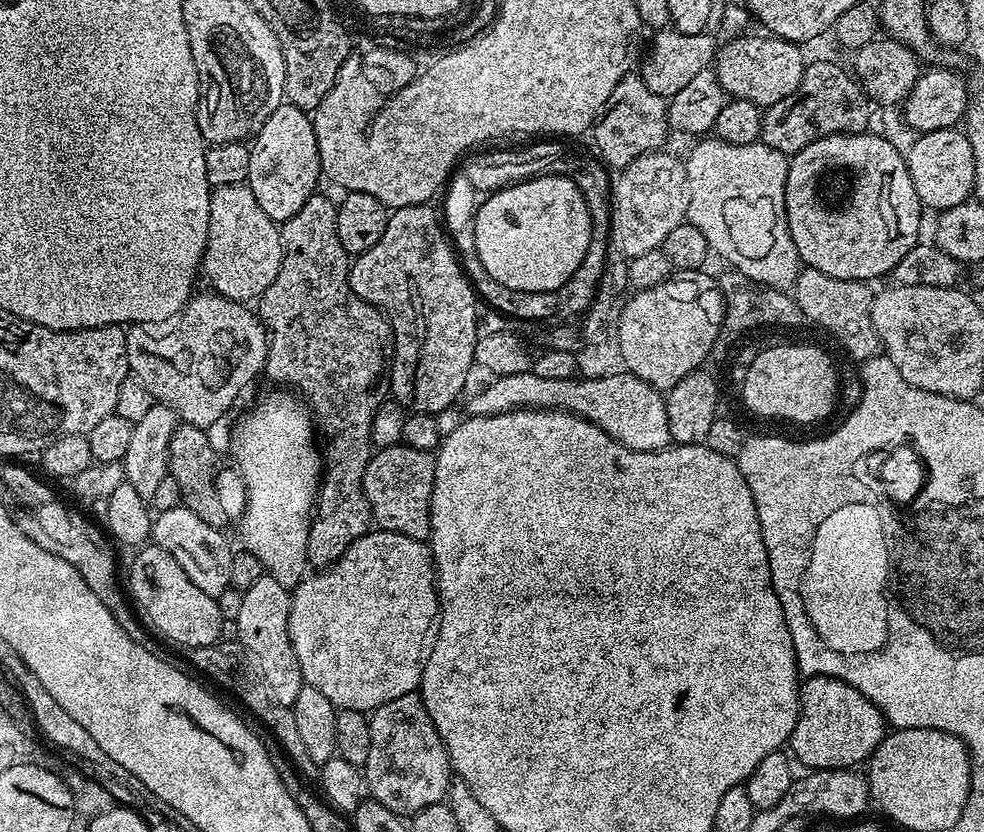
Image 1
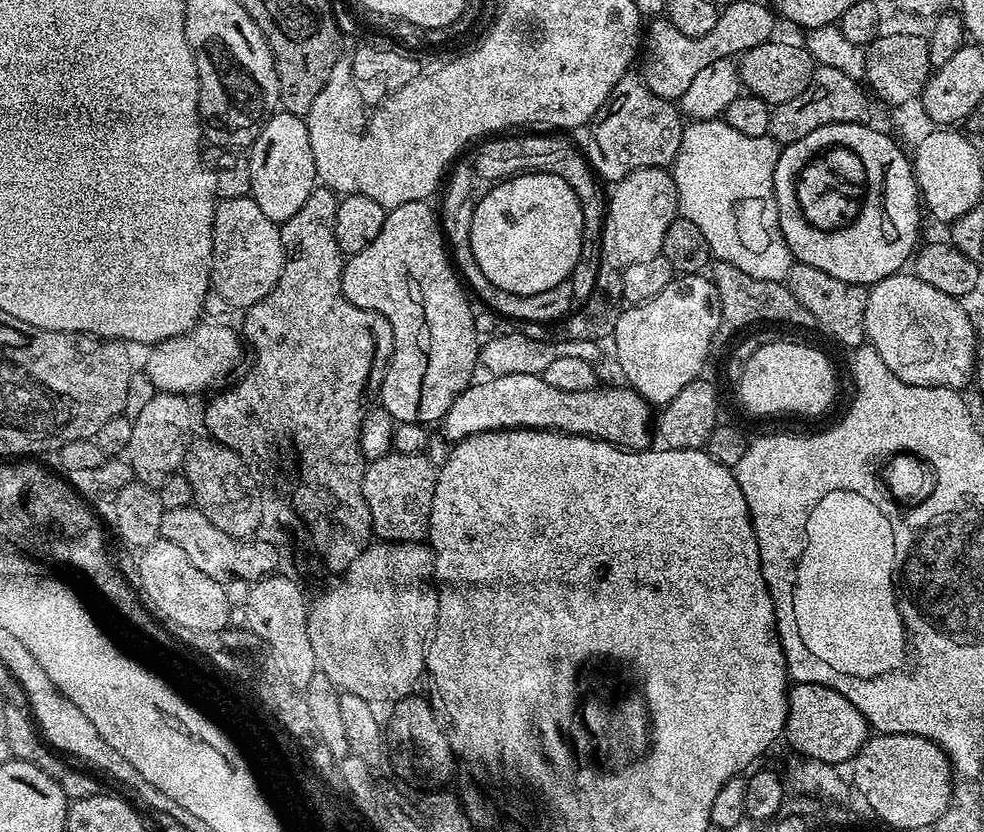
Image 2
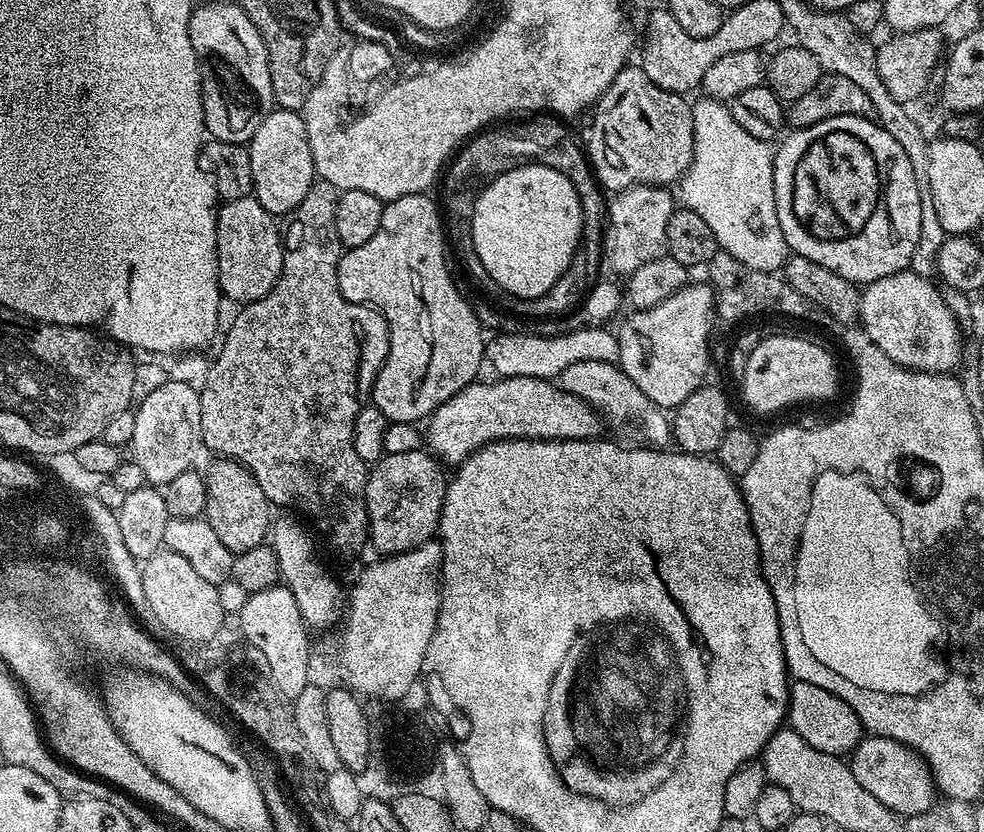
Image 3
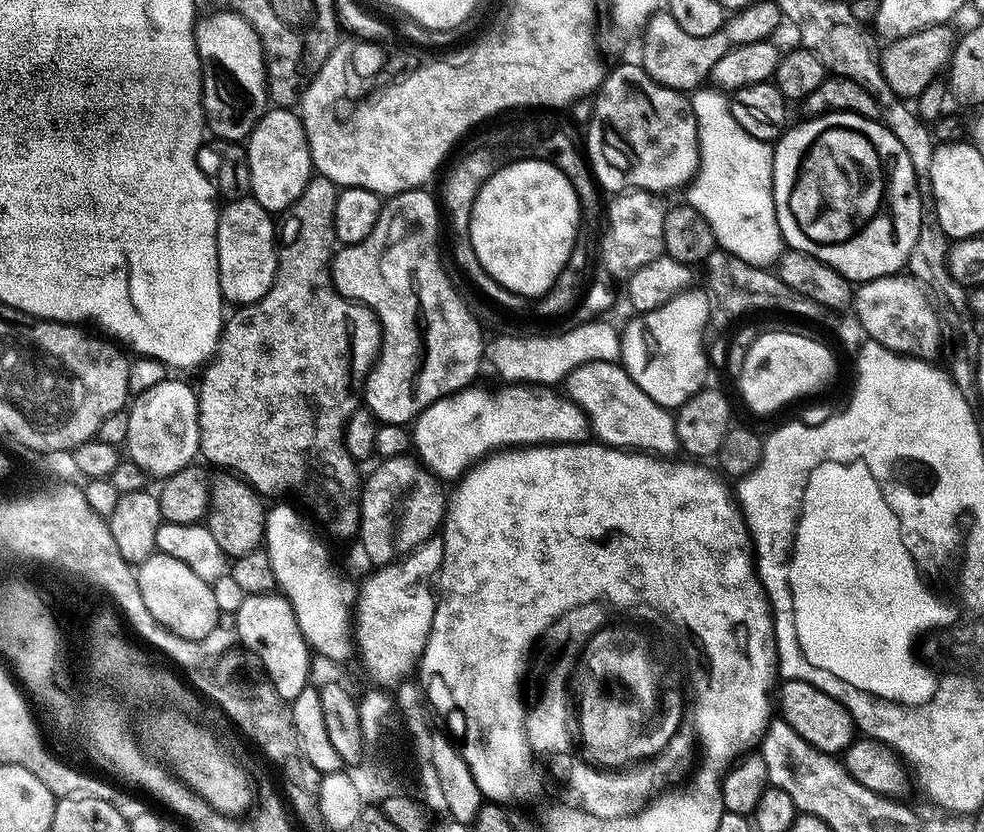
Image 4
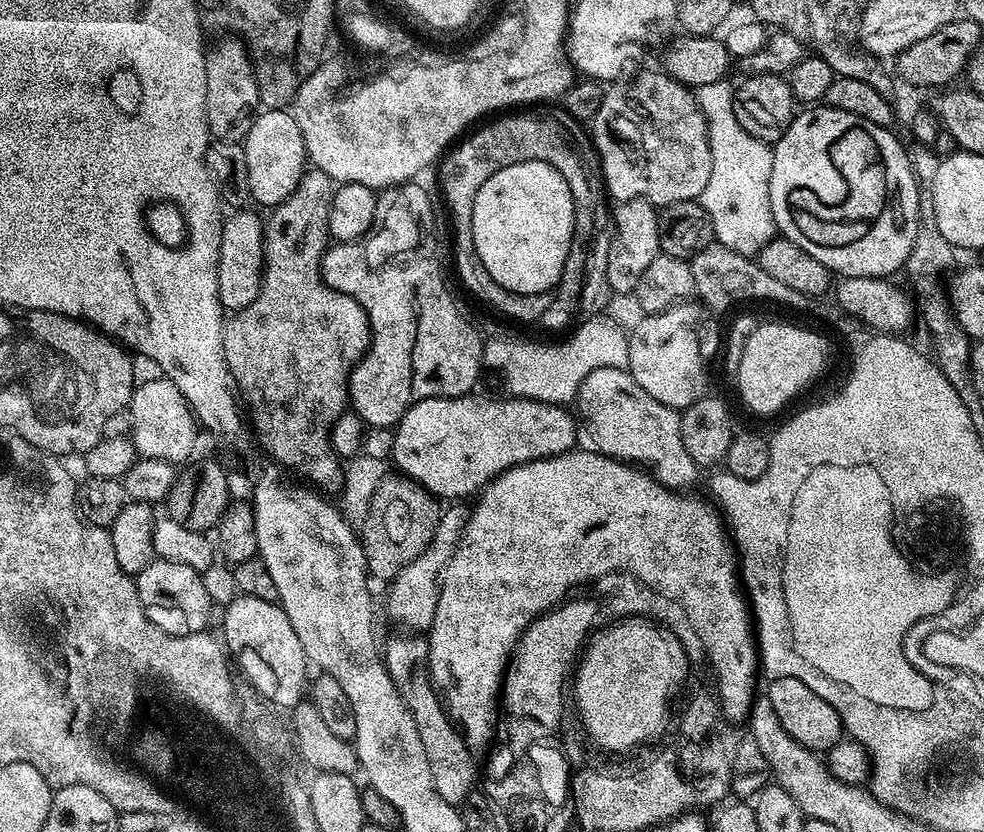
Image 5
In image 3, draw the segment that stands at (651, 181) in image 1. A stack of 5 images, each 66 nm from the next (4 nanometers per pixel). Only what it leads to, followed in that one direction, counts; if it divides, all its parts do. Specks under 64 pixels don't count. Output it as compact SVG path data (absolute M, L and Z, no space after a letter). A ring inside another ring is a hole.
M634 184L630 188L617 191L607 205L607 224L603 235L602 260L609 264L616 274L627 276L645 262L665 255L666 222L674 211L674 196L667 187L659 184Z

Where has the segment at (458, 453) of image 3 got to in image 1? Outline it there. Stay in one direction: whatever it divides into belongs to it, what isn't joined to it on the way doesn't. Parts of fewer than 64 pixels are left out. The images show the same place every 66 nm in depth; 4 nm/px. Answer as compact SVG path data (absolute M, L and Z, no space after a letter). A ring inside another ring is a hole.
M531 370L522 374L510 374L489 379L489 384L481 392L476 392L468 400L468 416L493 416L510 412L513 408L550 408L562 412L573 412L583 420L589 420L594 426L603 428L604 433L614 438L622 446L635 452L663 452L672 444L670 422L664 405L665 397L661 389L642 382L642 378L632 375L631 372L613 374L609 377L573 378L538 378Z

